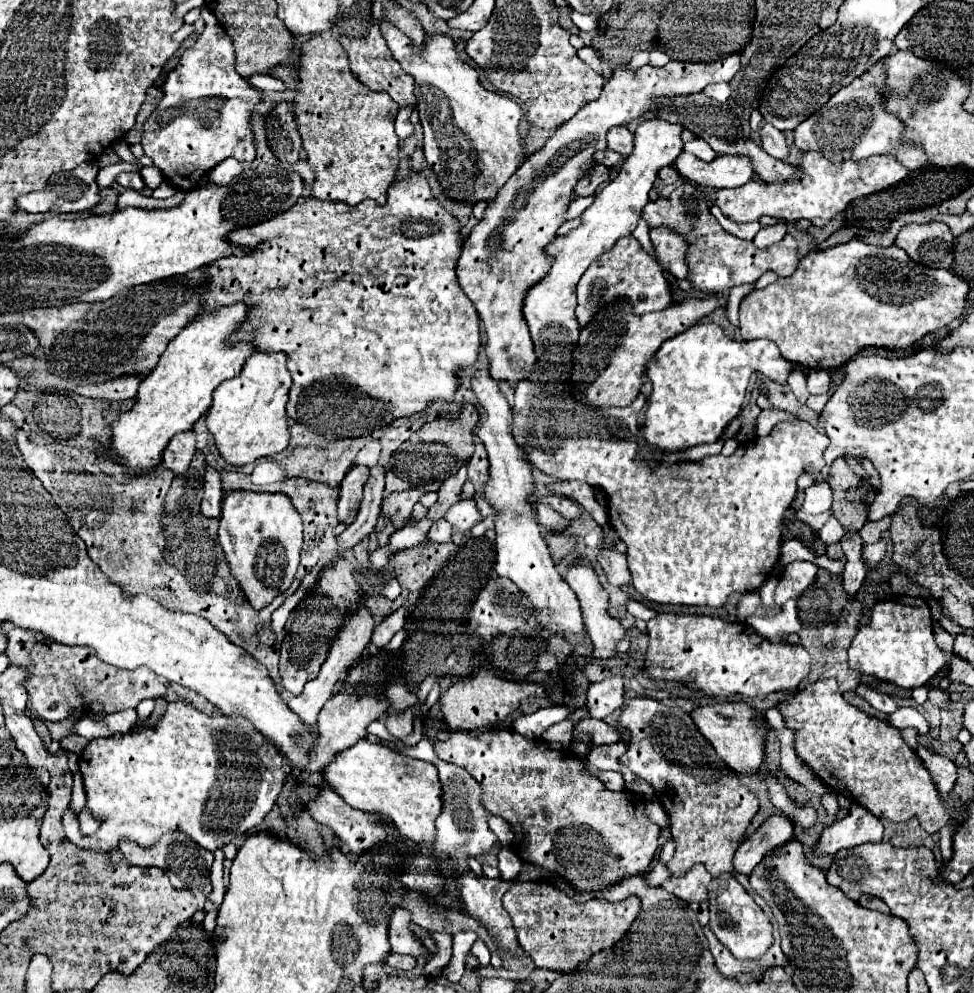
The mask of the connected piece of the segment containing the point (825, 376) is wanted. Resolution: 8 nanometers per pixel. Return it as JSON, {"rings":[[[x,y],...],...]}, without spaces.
{"rings":[[[809,370],[807,388],[809,388],[811,394],[825,394],[831,388],[829,370]]]}

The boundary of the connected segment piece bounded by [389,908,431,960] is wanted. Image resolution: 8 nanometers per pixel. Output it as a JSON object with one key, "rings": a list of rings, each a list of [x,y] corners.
{"rings":[[[397,908],[391,916],[391,924],[389,924],[389,942],[391,942],[391,950],[397,954],[407,954],[413,958],[423,958],[429,960],[429,950],[421,944],[421,940],[415,936],[415,932],[411,930],[411,920],[413,914],[405,908]]]}

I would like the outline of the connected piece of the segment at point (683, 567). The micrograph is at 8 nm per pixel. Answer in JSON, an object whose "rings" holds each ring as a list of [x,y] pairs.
{"rings":[[[659,116],[645,120],[635,130],[635,148],[625,160],[621,172],[613,182],[597,192],[595,202],[581,214],[583,222],[577,230],[557,236],[547,254],[555,258],[551,272],[535,284],[523,306],[525,320],[533,338],[539,370],[531,372],[531,380],[515,386],[513,404],[513,438],[521,446],[529,464],[559,480],[581,480],[607,494],[607,514],[619,538],[627,544],[627,560],[633,572],[635,590],[651,602],[659,604],[687,604],[721,608],[733,592],[747,594],[759,590],[769,578],[781,554],[783,516],[797,494],[797,478],[805,468],[823,468],[823,452],[829,438],[807,422],[781,422],[771,434],[739,444],[731,456],[705,456],[697,462],[659,464],[637,454],[639,424],[635,416],[647,402],[643,394],[625,408],[589,408],[581,404],[571,392],[571,352],[579,340],[579,322],[575,322],[575,288],[589,264],[599,254],[609,252],[619,238],[629,236],[641,220],[641,210],[649,202],[649,190],[661,166],[671,166],[683,150],[681,124],[671,124]]]}

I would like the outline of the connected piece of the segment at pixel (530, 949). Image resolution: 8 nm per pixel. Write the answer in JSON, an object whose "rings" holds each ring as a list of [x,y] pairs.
{"rings":[[[521,882],[505,892],[503,908],[513,920],[521,948],[531,956],[535,966],[569,974],[579,964],[587,962],[593,952],[613,948],[619,940],[623,940],[627,928],[631,928],[635,916],[639,914],[641,900],[637,896],[627,896],[621,902],[593,898],[589,902],[577,904],[553,884]]]}

